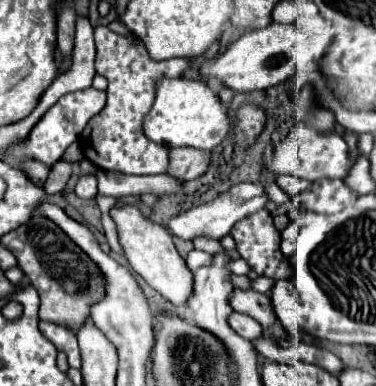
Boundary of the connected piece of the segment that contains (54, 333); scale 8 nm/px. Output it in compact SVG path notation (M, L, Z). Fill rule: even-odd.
M39 322L39 330L47 340L51 340L57 346L57 350L63 350L67 354L71 368L81 368L81 356L79 348L77 348L77 338L75 338L75 334L71 330L67 330L65 326L53 324L53 322Z

